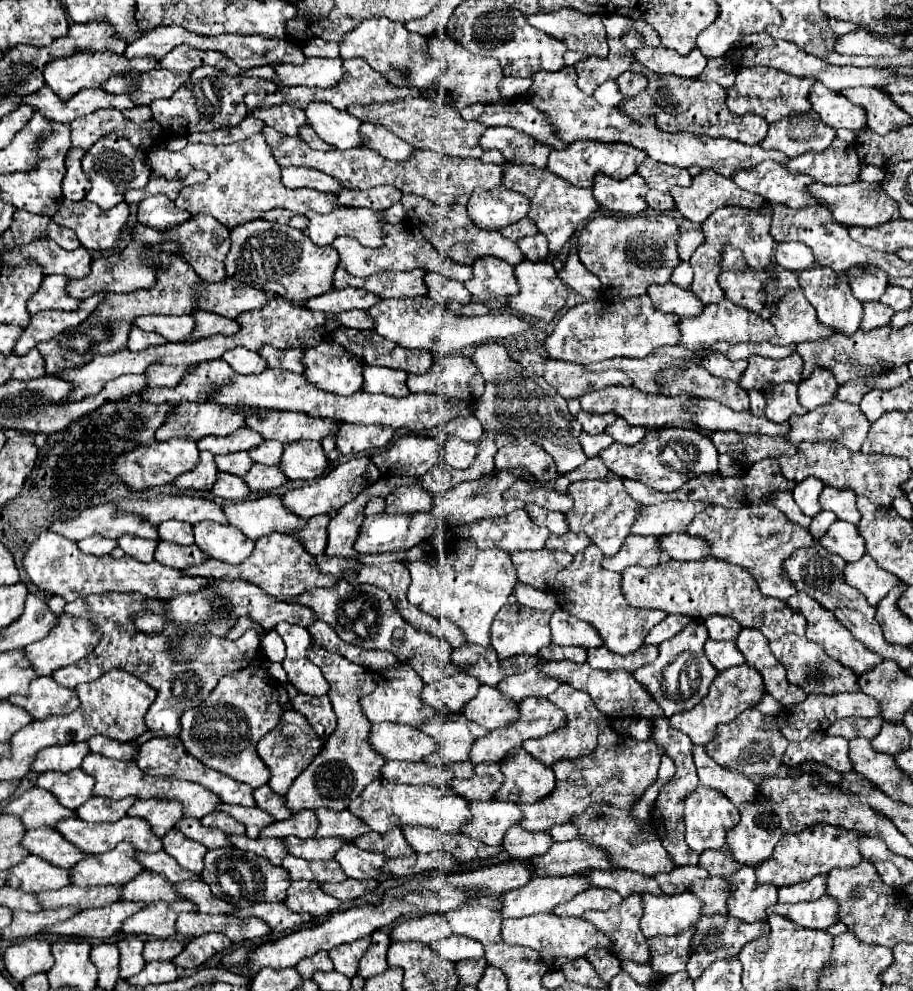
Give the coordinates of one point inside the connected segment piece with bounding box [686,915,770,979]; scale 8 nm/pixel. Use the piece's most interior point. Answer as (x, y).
(715, 937)

